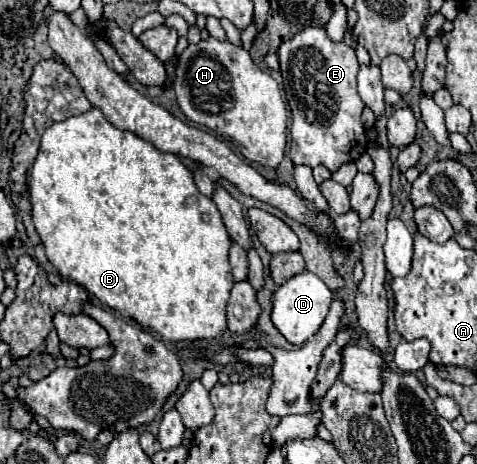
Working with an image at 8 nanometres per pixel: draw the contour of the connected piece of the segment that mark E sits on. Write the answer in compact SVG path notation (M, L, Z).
M310 26L286 40L280 50L280 72L292 108L290 158L296 166L326 166L336 172L346 162L356 162L368 148L368 134L362 122L364 102L356 90L358 60L354 48L332 42L324 28Z

